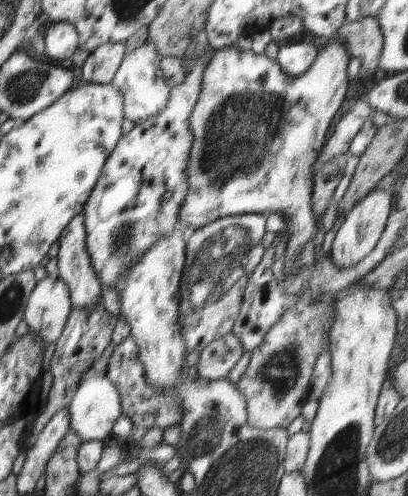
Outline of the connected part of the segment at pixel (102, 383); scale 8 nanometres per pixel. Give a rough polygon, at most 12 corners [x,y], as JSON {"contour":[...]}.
{"contour":[[91,366],[68,405],[70,431],[103,440],[121,417],[119,390]]}

